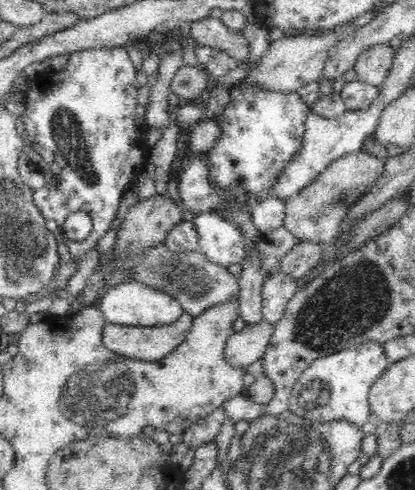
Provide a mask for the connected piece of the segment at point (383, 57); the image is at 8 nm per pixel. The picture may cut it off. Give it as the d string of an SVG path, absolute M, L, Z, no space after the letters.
M385 43L373 45L367 51L361 52L353 67L357 73L357 80L379 88L389 75L395 52L395 49Z

